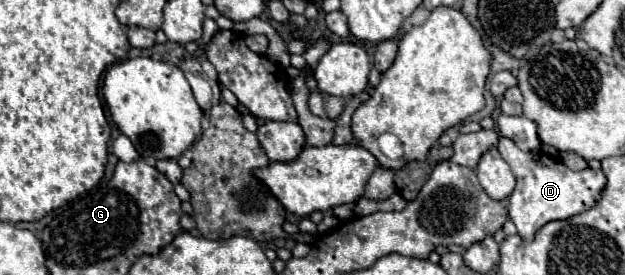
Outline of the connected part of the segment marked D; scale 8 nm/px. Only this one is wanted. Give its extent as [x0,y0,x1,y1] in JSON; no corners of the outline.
[498,138,606,240]

